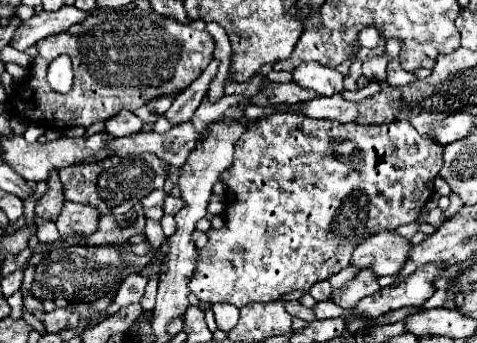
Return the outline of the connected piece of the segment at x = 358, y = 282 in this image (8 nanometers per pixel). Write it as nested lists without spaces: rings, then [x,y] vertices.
[[[365,267],[359,271],[359,275],[347,283],[345,289],[337,291],[333,289],[333,301],[339,305],[339,307],[355,307],[363,297],[369,297],[373,295],[371,293],[371,277],[373,277],[373,293],[377,293],[381,287],[377,283],[377,273],[373,273],[373,269]]]

